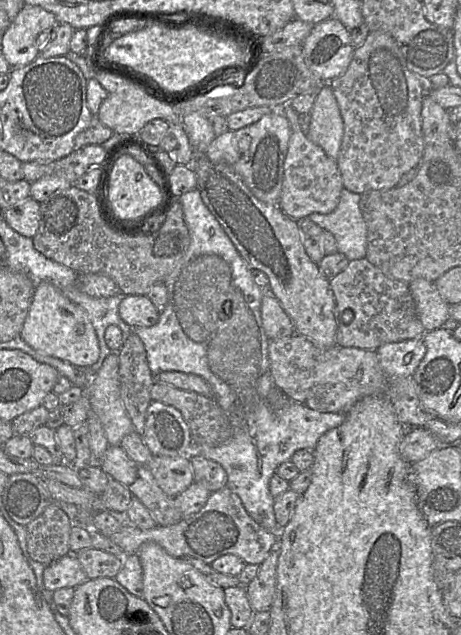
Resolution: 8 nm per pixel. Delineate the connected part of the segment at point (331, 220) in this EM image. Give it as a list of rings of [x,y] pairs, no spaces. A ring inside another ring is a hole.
[[[343,188],[336,209],[330,214],[312,213],[308,218],[333,234],[338,252],[349,261],[365,258],[367,226],[360,209],[361,195]]]

